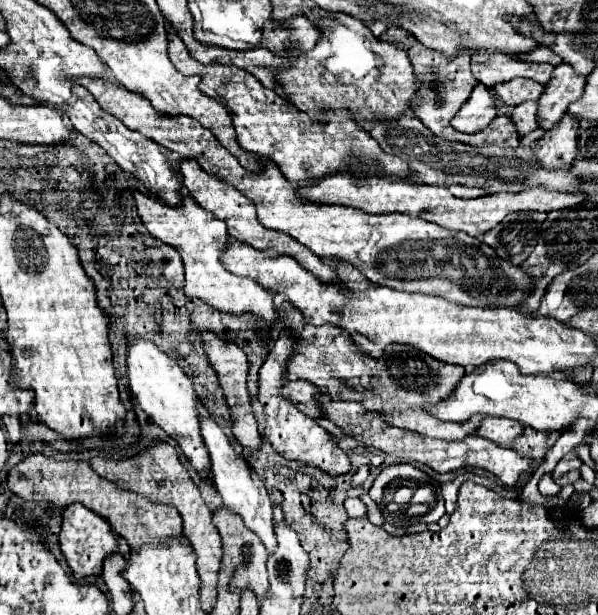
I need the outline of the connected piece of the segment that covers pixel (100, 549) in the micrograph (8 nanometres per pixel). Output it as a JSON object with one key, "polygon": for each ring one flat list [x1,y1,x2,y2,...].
{"polygon":[[70,505,64,509,62,531,60,531,60,549,76,579,88,577,88,575,100,575,104,559,112,553,120,553,124,559,130,559,130,549,124,543,124,539,120,535,116,535,102,517,98,517,84,505]]}

